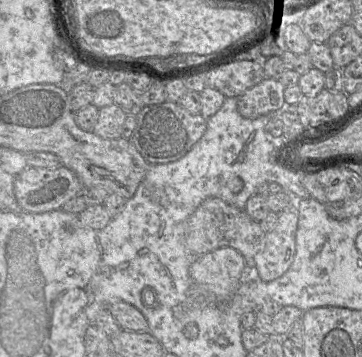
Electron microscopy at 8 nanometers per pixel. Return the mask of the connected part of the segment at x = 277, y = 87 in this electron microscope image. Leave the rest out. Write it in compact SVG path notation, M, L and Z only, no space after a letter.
M265 77L237 97L239 113L248 119L288 107L288 85L283 78Z

